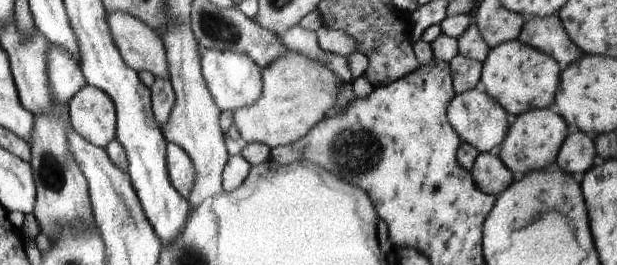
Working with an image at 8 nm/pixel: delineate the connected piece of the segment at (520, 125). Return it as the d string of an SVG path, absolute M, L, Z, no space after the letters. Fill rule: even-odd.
M554 108L531 109L512 118L497 154L512 174L546 170L557 161L560 146L569 129L563 117Z

